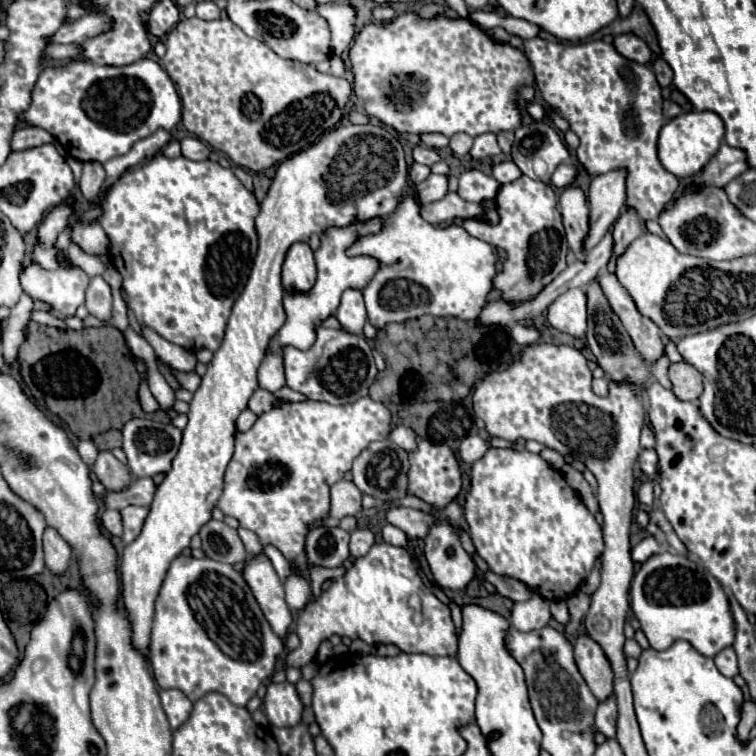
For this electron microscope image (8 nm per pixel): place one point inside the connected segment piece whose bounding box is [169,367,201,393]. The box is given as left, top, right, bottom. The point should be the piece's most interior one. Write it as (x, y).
(190, 381)

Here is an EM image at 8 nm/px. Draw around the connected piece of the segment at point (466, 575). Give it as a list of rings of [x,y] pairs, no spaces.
[[[439,517],[441,523],[431,527],[425,537],[425,557],[433,579],[443,589],[465,589],[467,583],[475,577],[475,563],[463,551],[455,529]]]

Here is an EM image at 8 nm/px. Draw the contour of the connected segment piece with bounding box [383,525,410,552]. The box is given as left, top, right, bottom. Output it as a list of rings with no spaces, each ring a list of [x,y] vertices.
[[[385,525],[383,527],[383,541],[385,543],[391,543],[391,545],[397,545],[397,547],[403,545],[403,548],[410,552],[405,533],[401,529],[397,529],[395,525]]]

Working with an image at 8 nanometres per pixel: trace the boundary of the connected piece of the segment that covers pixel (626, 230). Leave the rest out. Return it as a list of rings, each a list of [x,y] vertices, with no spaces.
[[[627,207],[613,225],[613,253],[607,263],[609,273],[615,273],[617,257],[621,257],[625,249],[631,245],[631,241],[637,239],[641,233],[643,233],[643,221],[639,221],[639,215],[635,215],[635,211]]]

